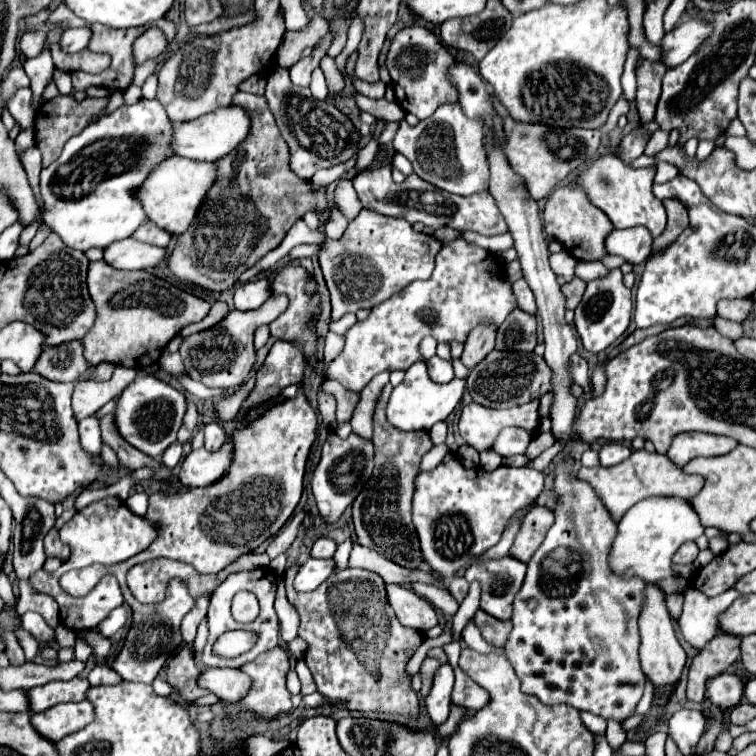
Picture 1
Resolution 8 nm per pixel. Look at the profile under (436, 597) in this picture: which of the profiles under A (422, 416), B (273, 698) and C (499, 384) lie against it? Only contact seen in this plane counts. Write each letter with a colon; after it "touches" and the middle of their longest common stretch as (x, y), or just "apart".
A: apart
B: apart
C: apart

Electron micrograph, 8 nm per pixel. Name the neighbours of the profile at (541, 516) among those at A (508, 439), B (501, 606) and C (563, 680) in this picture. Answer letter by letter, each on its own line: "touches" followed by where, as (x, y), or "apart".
A: apart
B: touches (517, 559)
C: touches (544, 538)

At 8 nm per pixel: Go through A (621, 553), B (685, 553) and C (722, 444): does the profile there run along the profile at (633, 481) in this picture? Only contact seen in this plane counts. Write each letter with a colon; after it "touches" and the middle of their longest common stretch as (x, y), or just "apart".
A: touches (651, 497)
B: apart
C: touches (672, 461)

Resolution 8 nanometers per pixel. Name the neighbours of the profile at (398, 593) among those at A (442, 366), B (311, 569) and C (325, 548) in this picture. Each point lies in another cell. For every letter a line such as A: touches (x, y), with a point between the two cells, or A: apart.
A: apart
B: apart
C: apart

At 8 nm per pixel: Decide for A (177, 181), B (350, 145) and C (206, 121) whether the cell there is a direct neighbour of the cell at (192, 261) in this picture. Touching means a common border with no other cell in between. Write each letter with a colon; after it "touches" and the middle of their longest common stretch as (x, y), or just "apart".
A: touches (203, 199)
B: touches (284, 141)
C: touches (245, 137)

